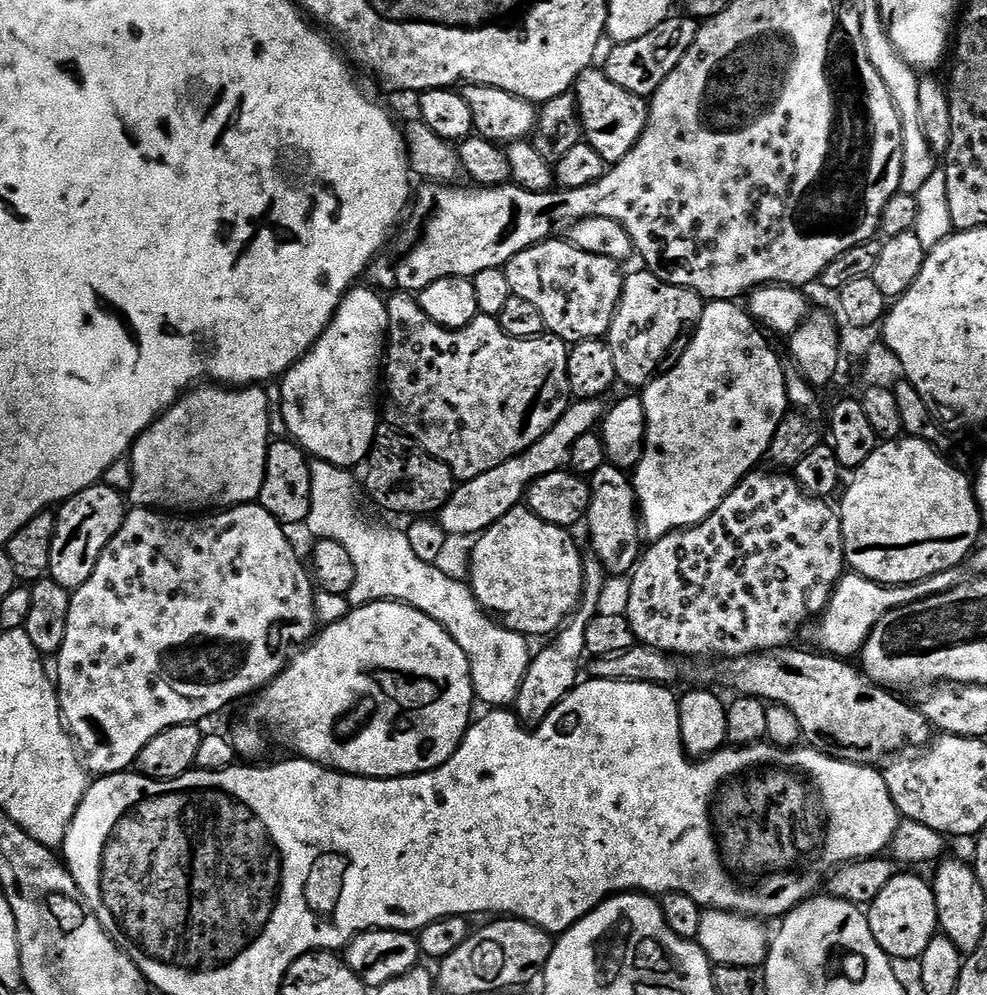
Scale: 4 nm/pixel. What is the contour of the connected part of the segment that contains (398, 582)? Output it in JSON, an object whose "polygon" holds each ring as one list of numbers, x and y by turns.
{"polygon":[[316,460,312,464,312,505,306,521,306,529,308,528,312,538,342,542,342,546,346,546,349,551,350,559,354,561,354,586,347,595,349,605,352,608,361,608,363,604,373,604,379,600,396,600,400,604,409,604,412,608,422,610,430,618,434,618,434,622,438,622,438,626,442,626,446,634,450,634,450,638,458,642,458,646,462,646,470,662,475,699,479,703,481,700,482,703,488,704,484,706,492,710,504,710,515,705,518,690,522,690,522,678,526,678,526,670,534,655,533,649,528,649,529,637,497,624,480,607,471,587,465,581,463,584,462,581,447,576,442,570,443,567,422,562,422,558,418,558,418,554,414,554,414,549,410,546,407,531,395,532,392,528,383,528,382,525,367,520,360,509,360,500,356,497,356,480,352,475,347,468]]}

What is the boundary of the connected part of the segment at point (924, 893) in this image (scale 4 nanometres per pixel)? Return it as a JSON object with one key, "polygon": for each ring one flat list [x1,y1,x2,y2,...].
{"polygon":[[893,874,890,882,878,890,878,898,867,905,870,934,874,934,874,942,882,946,882,950,893,961,919,961,920,955,930,946,932,939,938,935,938,906,932,893,932,885,920,876]]}

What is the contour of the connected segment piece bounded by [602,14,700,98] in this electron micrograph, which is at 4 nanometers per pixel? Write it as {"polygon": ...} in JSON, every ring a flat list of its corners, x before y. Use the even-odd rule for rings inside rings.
{"polygon":[[673,14,667,20,663,20,650,34,642,34,642,38,634,38,634,42,616,44,608,52,608,57,602,63,602,71,610,78,610,82,615,82,617,86,622,86,635,96,650,98,670,78,674,66,686,58,686,50,694,42,698,34,700,24,693,17,687,14]]}

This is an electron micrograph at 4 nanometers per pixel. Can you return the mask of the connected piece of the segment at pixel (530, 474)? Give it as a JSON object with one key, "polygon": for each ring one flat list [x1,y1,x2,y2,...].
{"polygon":[[573,399,562,418,534,442,522,454,502,462,502,466,494,466,494,470,486,470,486,474,478,474,478,478,470,478,459,486,453,487,452,496,438,513,438,523,448,533,449,537,469,536,475,538,484,532,498,518,506,518,510,510,521,507,522,501,528,495,528,488,538,478,546,474,554,474,569,467,572,459,572,447,582,434,593,431,604,419,606,404,603,399,577,400]]}

